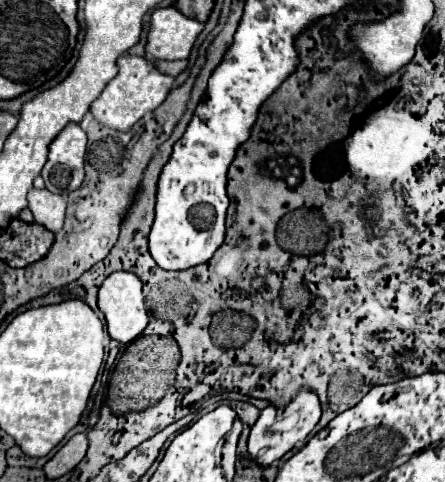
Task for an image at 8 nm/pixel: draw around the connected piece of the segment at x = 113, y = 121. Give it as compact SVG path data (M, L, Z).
M124 54L118 58L118 76L112 78L108 82L108 86L104 88L104 92L98 96L98 100L94 100L90 104L90 112L92 116L108 126L108 128L114 128L114 130L122 130L126 132L128 128L132 128L146 112L152 112L156 110L164 98L168 96L170 88L174 84L174 78L172 76L164 76L160 74L150 62L146 62L144 58L140 56L130 56L130 54Z

